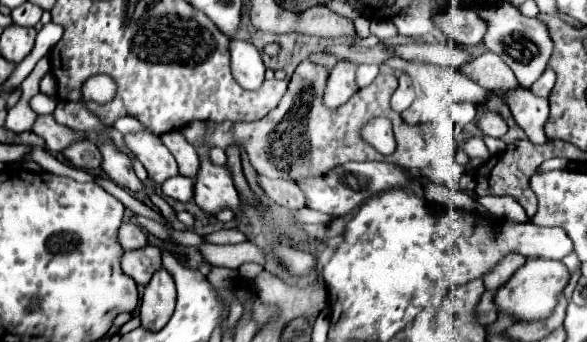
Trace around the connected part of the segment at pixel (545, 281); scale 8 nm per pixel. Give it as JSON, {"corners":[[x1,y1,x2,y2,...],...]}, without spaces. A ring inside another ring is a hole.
{"corners":[[528,259,500,289,494,293,494,305,496,313,510,313,520,323,534,323,534,321,546,321,556,305,558,299,568,285,570,271,562,261,556,259]]}

